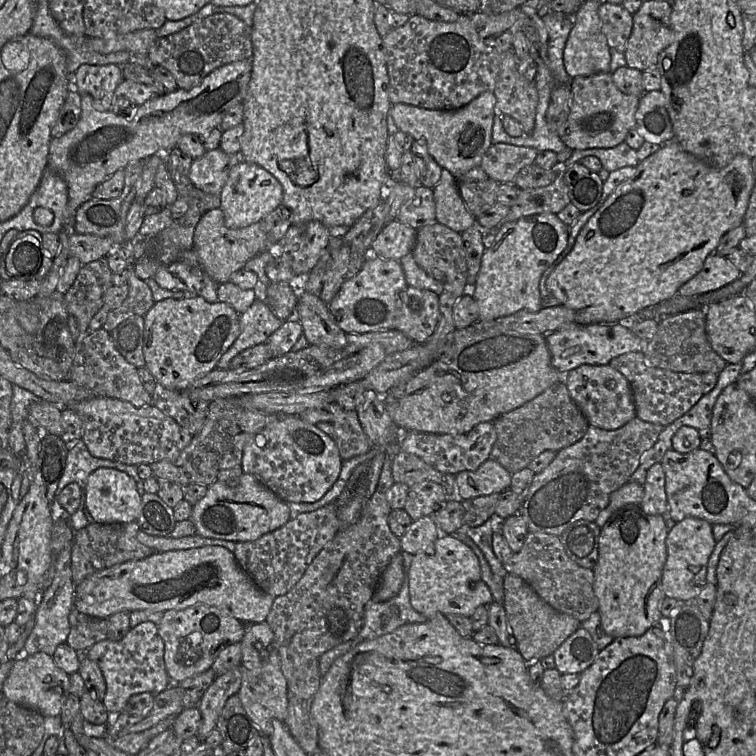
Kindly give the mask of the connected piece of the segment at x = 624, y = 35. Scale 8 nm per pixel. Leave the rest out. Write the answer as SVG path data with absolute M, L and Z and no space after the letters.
M603 1L599 7L600 29L606 37L608 46L625 53L627 41L633 27L633 15L622 5Z

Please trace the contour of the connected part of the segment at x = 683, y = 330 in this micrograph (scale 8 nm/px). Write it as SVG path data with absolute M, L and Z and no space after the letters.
M694 309L659 320L654 337L644 353L649 364L656 368L681 373L714 373L719 375L728 365L711 347L706 330L706 310Z

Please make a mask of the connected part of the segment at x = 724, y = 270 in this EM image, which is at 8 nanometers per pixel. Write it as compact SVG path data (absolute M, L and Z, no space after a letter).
M715 252L706 258L702 270L679 288L678 294L692 296L713 292L737 280L741 274L726 257Z

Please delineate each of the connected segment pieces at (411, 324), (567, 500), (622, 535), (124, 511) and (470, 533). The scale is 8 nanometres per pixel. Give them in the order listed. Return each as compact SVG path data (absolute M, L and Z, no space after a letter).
M407 286L396 301L394 329L415 343L424 343L439 322L439 296L425 289Z
M637 416L616 430L603 430L589 425L586 434L576 443L557 452L554 460L540 473L535 474L520 514L529 532L543 532L560 537L574 522L595 522L599 513L608 506L610 494L625 485L640 464L642 455L657 442L664 426L643 421Z
M628 504L614 511L600 529L599 555L593 568L594 593L598 599L601 626L614 639L641 636L662 619L660 604L666 596L661 578L667 559L666 538L670 523L667 515L647 515L640 505Z
M102 467L88 477L85 504L95 523L137 522L141 495L127 473Z
M494 513L485 523L477 527L467 527L463 524L464 533L479 547L487 560L494 575L505 577L508 572L503 564L497 559L492 548L492 537L495 532L501 532L502 521Z

